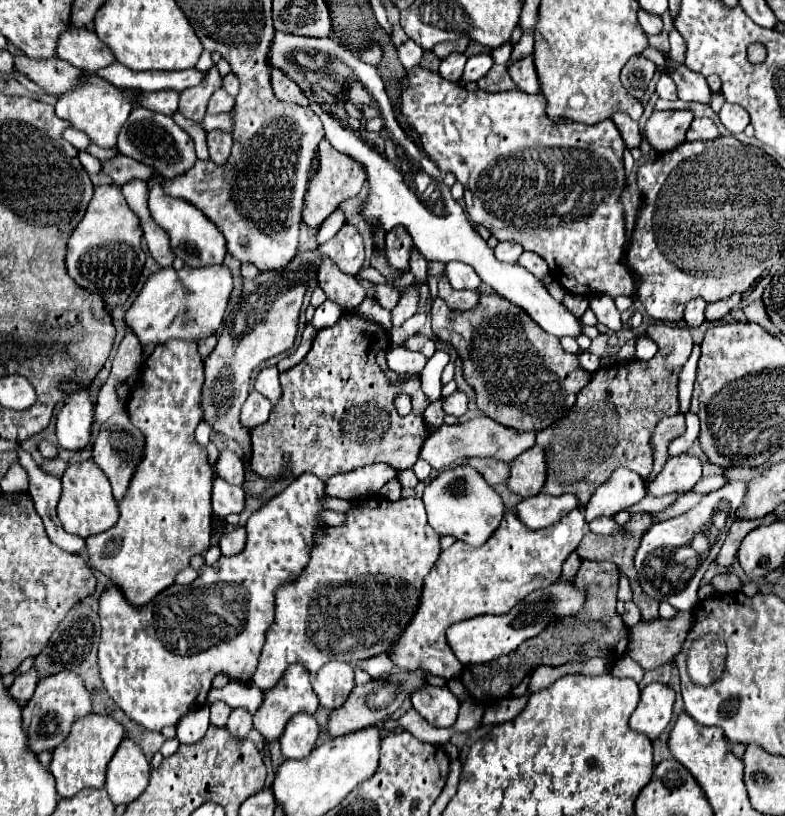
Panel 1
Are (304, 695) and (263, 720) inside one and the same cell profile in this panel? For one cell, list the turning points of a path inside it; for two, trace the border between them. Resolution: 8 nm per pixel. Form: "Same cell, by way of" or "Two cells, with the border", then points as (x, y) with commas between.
Same cell, by way of (306, 699), (271, 718)

